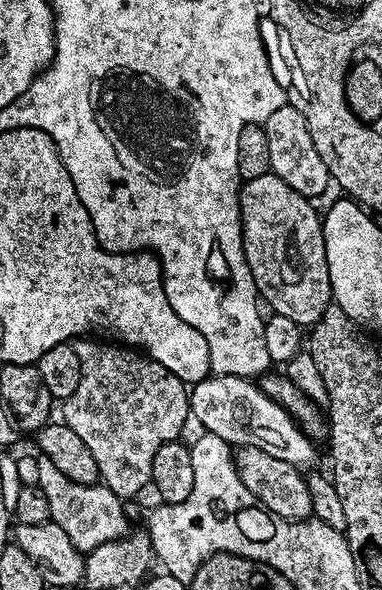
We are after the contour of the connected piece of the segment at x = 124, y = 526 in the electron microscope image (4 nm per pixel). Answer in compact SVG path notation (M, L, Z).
M39 454L37 461L40 465L38 487L44 489L48 497L50 522L60 525L60 529L68 533L72 545L78 551L89 553L92 549L118 539L131 530L132 524L126 520L126 511L122 508L125 507L123 500L119 499L116 493L99 489L97 486L85 487L72 481L72 477L64 477L64 473L56 469L56 465L47 455Z

